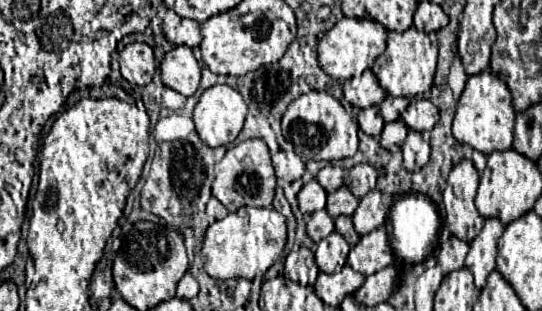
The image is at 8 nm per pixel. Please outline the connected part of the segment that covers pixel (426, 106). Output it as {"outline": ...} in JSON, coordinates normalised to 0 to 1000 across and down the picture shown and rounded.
{"outline":[[[769,315],[769,322],[758,322],[751,354],[740,367],[740,386],[751,399],[755,418],[792,424],[810,386],[810,354],[799,328],[784,315]]]}

